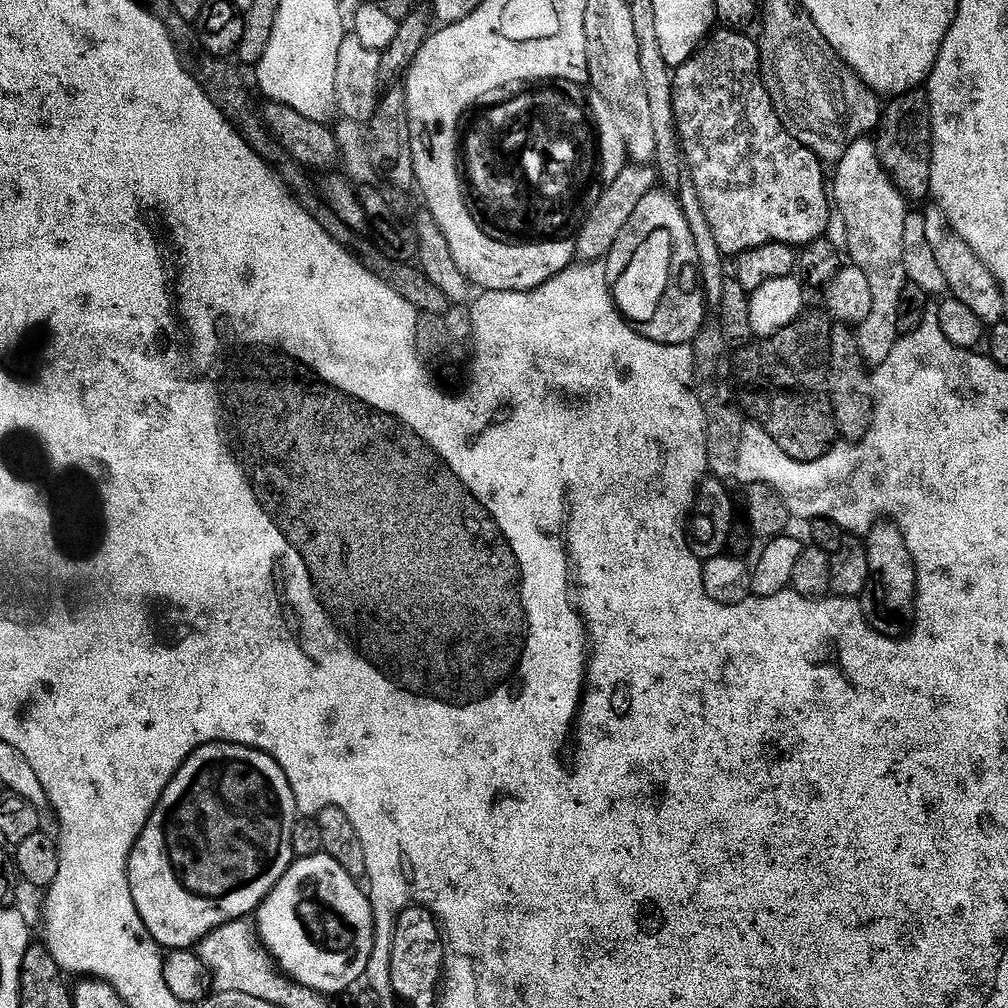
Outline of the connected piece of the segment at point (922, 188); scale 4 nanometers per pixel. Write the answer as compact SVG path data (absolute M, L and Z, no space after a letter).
M923 91L903 92L883 105L880 123L874 129L874 143L881 166L896 189L909 201L930 193L930 158L932 157L932 123L927 95Z

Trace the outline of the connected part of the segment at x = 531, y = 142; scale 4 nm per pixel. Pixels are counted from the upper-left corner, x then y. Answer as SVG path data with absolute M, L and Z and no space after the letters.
M559 79L534 80L531 82L517 82L508 84L505 88L496 88L489 90L486 94L482 94L480 98L469 105L461 114L460 120L456 126L456 167L460 170L460 185L462 186L462 198L466 202L466 210L470 210L470 218L474 218L474 222L478 222L478 226L482 226L482 230L486 230L486 234L490 234L490 238L498 238L499 240L507 240L509 242L535 242L537 240L567 240L575 237L576 231L582 226L582 222L586 222L586 214L590 214L590 210L594 210L594 202L598 202L602 191L602 181L600 179L600 161L598 159L598 149L596 146L596 137L594 135L593 125L590 123L589 117L586 115L586 92L580 89L581 85L575 80L565 80L563 84Z

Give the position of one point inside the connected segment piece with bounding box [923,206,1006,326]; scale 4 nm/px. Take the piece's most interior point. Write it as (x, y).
(969, 282)

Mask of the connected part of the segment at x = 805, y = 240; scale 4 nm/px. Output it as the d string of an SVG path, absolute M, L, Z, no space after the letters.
M717 27L685 64L677 66L672 78L672 117L686 176L694 182L694 190L698 190L698 202L702 202L718 250L732 258L766 242L803 246L819 240L830 218L825 165L782 126L760 77L757 41L748 34L744 30Z

